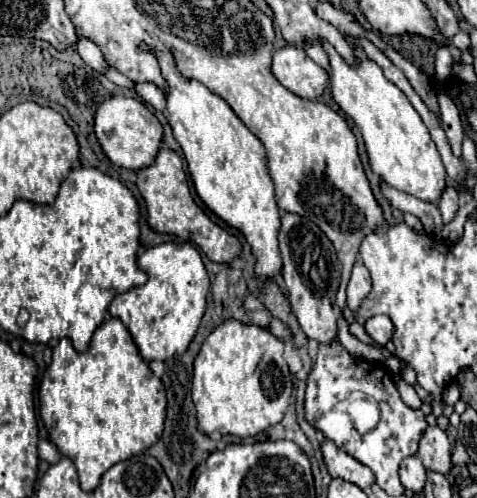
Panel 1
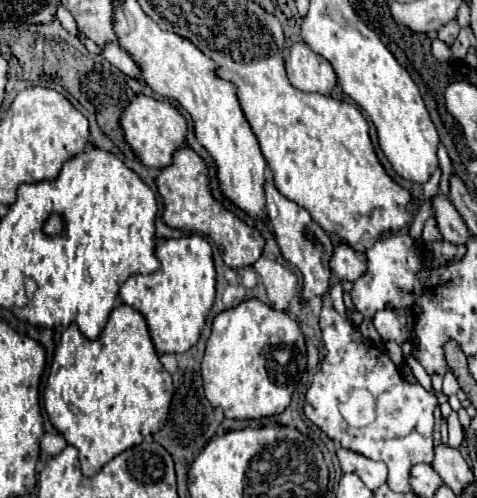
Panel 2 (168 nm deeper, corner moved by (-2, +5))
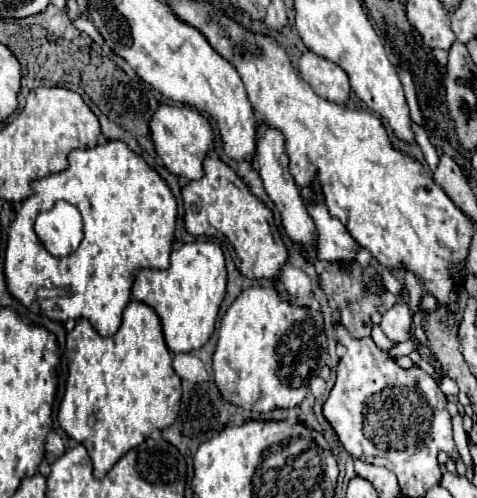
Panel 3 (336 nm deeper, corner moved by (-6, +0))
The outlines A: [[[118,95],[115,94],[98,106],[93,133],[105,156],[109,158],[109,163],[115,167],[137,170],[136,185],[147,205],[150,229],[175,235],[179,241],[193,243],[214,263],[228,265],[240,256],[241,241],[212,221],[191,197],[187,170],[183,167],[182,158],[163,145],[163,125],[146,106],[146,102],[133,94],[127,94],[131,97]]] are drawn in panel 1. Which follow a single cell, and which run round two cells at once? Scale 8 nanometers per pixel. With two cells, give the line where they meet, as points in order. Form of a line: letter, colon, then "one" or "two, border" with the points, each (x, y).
A: two, border (162, 144), (154, 161), (149, 166), (144, 166), (137, 170)

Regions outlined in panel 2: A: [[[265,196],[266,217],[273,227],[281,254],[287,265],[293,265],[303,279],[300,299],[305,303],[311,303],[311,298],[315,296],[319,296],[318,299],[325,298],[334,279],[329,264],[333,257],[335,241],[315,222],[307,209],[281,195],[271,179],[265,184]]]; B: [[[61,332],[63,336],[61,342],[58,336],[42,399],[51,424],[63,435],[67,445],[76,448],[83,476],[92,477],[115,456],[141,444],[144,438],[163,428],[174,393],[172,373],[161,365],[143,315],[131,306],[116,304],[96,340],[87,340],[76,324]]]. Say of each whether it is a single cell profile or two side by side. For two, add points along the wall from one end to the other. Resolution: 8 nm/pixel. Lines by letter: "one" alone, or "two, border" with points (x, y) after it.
A: one
B: one

